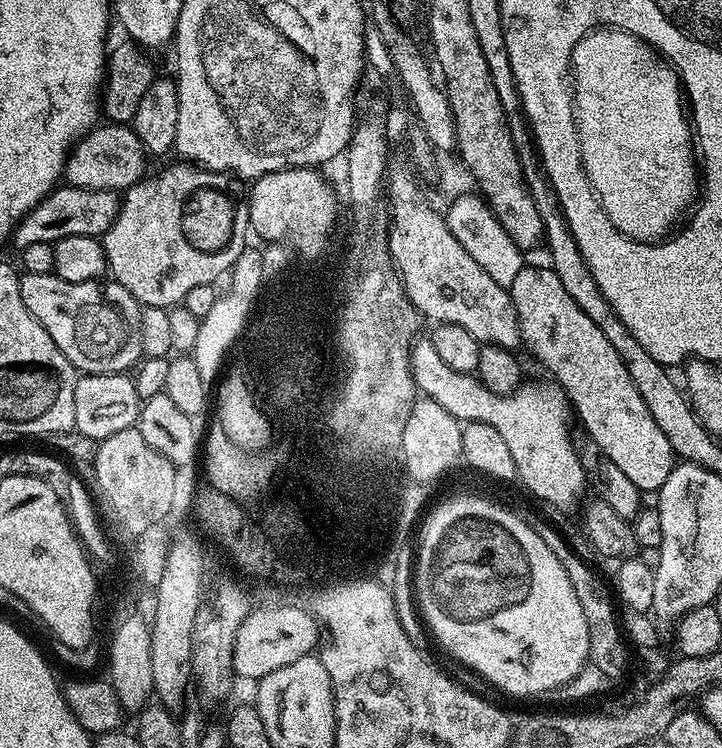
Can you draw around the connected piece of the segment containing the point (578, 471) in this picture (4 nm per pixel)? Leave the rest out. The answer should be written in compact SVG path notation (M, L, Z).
M428 338L417 339L411 345L410 363L416 387L427 399L438 402L438 406L442 406L442 410L449 412L456 420L486 422L486 426L494 426L494 430L502 434L510 450L510 458L514 458L519 483L524 483L538 499L556 508L572 508L585 499L586 481L582 462L574 440L572 444L572 432L568 429L570 405L559 384L524 382L509 396L499 396L486 390L475 375L450 370L450 366L438 358Z

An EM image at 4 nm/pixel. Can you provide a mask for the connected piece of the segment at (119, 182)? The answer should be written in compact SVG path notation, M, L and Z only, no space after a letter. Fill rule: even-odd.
M105 123L87 132L76 141L64 162L63 179L74 188L110 190L117 194L133 188L145 179L144 159L146 153L138 134L128 124Z

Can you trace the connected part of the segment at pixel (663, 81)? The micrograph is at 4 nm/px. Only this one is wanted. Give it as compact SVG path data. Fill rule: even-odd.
M604 26L601 29L593 29L586 32L572 48L570 78L574 93L574 111L576 114L576 129L578 130L582 166L590 186L596 191L596 196L600 199L600 205L610 218L610 222L614 222L617 230L622 234L626 234L631 240L656 242L661 238L667 237L681 223L680 215L684 211L687 213L693 207L694 201L698 196L698 160L694 155L694 132L690 127L689 117L686 115L686 100L682 95L682 85L679 76L676 75L675 68L661 59L652 45L638 36L631 36L629 32L624 32L621 28Z

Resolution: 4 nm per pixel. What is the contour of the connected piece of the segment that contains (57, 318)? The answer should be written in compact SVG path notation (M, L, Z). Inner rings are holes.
M24 272L20 277L22 302L26 302L26 310L30 310L42 330L54 338L54 346L66 354L77 373L90 376L115 372L124 374L135 369L142 360L141 305L136 303L126 286L115 282L108 282L105 288L102 285L100 280L66 282L52 272Z

